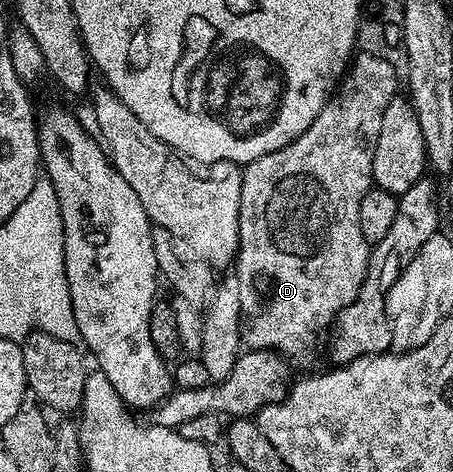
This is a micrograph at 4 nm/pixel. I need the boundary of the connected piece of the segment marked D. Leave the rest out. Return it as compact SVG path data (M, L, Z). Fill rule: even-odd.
M368 53L354 54L343 78L338 82L336 91L330 95L323 105L319 117L311 121L311 125L298 139L291 141L283 149L275 153L267 153L255 161L244 164L241 173L241 200L239 201L239 245L235 260L235 278L239 289L239 305L241 306L241 342L246 348L255 351L276 351L290 360L296 361L304 357L308 351L317 347L317 338L330 330L331 324L341 314L344 307L350 307L365 280L371 245L363 237L363 229L359 229L359 205L363 197L373 186L373 158L375 157L375 141L379 137L379 128L383 121L383 112L387 105L398 94L399 80L397 71L383 57L371 57Z

